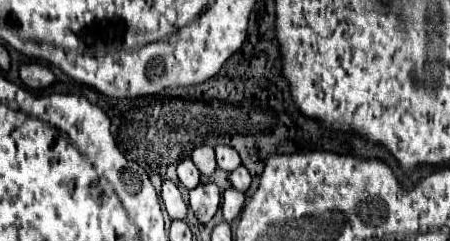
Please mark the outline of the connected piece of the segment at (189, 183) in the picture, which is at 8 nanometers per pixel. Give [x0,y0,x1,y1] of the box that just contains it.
[177,159,201,189]

